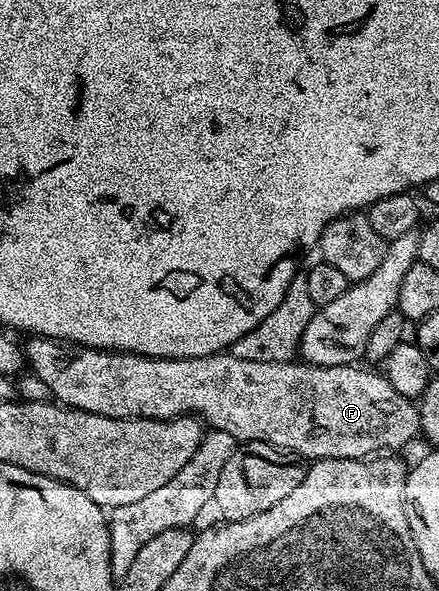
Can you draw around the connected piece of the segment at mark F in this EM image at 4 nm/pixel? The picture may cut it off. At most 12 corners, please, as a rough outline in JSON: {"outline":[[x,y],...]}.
{"outline":[[26,339],[52,399],[306,461],[418,439],[380,371]]}

